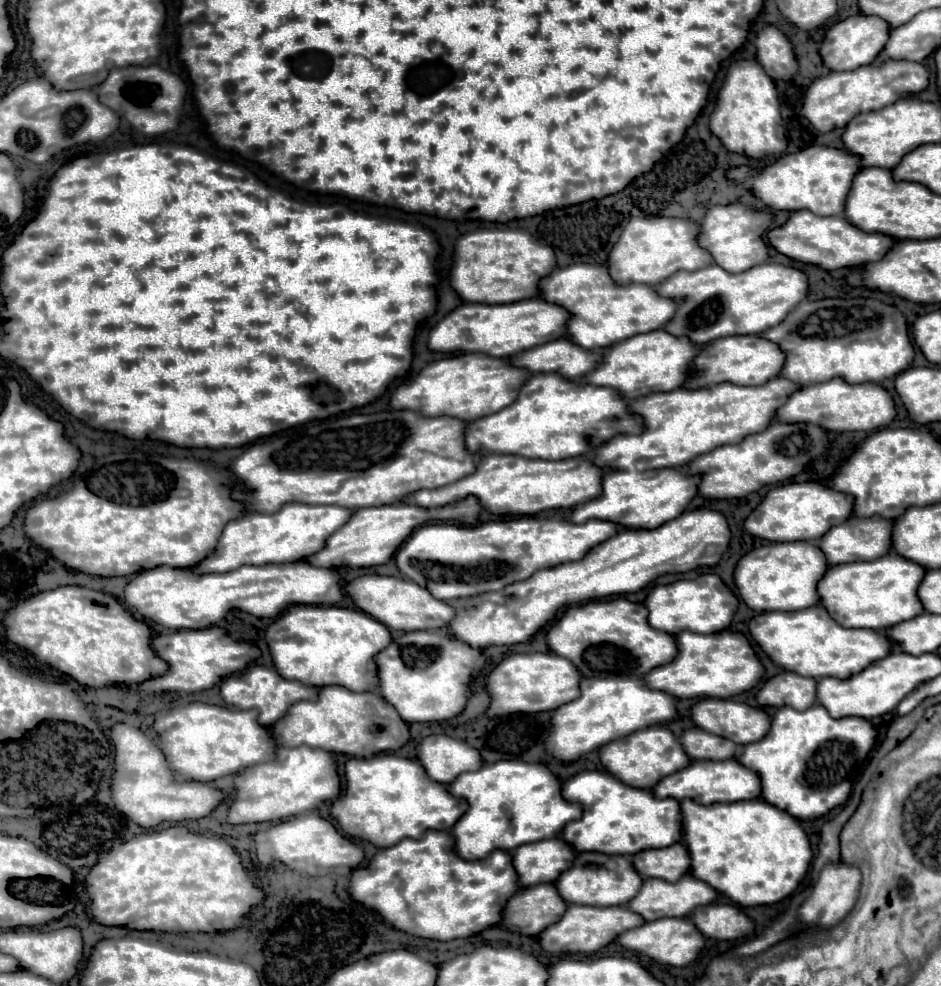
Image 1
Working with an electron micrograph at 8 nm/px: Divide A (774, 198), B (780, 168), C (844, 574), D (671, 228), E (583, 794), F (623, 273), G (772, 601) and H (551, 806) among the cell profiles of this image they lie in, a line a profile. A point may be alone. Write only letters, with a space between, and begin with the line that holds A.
A B
C
D F
E
G
H

